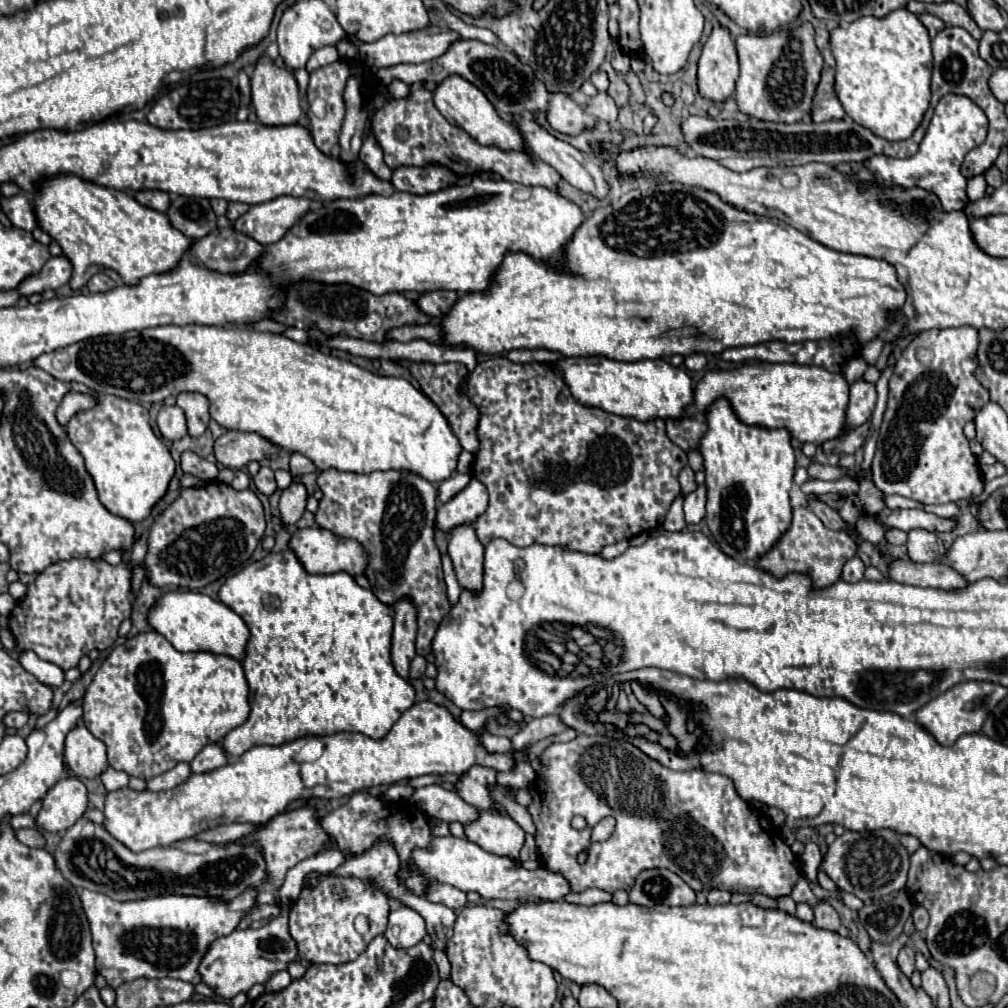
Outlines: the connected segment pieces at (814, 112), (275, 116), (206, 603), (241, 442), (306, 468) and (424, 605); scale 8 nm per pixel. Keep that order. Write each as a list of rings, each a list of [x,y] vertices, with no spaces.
[[[823,48],[823,70],[821,70],[821,80],[817,84],[815,96],[813,96],[813,108],[811,108],[811,120],[813,122],[825,122],[833,120],[835,116],[843,118],[841,114],[835,114],[835,108],[841,108],[839,102],[835,100],[837,94],[833,90],[833,78],[835,78],[835,60],[829,52],[829,48]]]
[[[263,56],[255,64],[255,70],[251,76],[251,94],[253,94],[255,112],[261,120],[261,124],[269,124],[269,126],[297,124],[303,114],[301,102],[299,102],[299,88],[297,88],[293,74],[287,68],[277,68],[267,56]]]
[[[167,592],[151,610],[149,624],[163,634],[179,652],[225,654],[235,660],[245,658],[249,628],[231,608],[201,592]]]
[[[229,430],[215,440],[213,454],[217,462],[221,462],[225,468],[241,470],[251,460],[277,458],[277,448],[273,448],[273,444],[261,440],[261,436],[253,432]]]
[[[297,452],[291,454],[291,474],[293,476],[303,476],[303,474],[311,474],[311,472],[317,472],[317,466],[309,458],[297,456]]]
[[[321,472],[319,488],[323,492],[323,500],[319,502],[319,510],[315,514],[315,522],[331,530],[337,536],[347,536],[359,540],[369,552],[369,566],[365,576],[371,582],[371,590],[375,596],[391,606],[391,600],[399,596],[409,596],[417,606],[417,654],[427,656],[433,652],[433,638],[439,630],[441,620],[449,614],[451,606],[447,600],[447,588],[443,582],[441,554],[435,546],[435,512],[437,512],[437,488],[421,480],[421,476],[413,476],[411,472],[371,472],[371,474],[353,474],[353,472]]]

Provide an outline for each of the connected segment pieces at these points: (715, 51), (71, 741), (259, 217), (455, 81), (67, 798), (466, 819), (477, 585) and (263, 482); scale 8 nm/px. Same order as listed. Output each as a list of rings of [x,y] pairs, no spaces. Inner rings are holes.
[[[715,24],[699,58],[699,92],[713,100],[723,102],[735,94],[739,76],[739,56],[729,28]]]
[[[79,724],[65,738],[65,764],[79,778],[97,778],[109,766],[105,744]]]
[[[279,196],[277,200],[251,206],[249,212],[235,222],[235,230],[255,238],[263,246],[269,246],[279,242],[287,230],[299,224],[311,206],[313,200],[309,198]]]
[[[449,76],[447,80],[443,80],[439,84],[439,88],[433,92],[433,100],[437,110],[449,120],[449,124],[463,128],[477,144],[481,146],[495,146],[503,152],[521,152],[525,150],[525,140],[521,136],[521,132],[517,130],[515,124],[503,120],[493,104],[485,98],[485,94],[481,90],[477,90],[471,82],[467,82],[461,76]]]
[[[61,778],[43,798],[37,824],[47,832],[63,832],[71,828],[87,810],[87,788],[79,778]]]
[[[437,784],[417,788],[411,802],[417,804],[417,808],[421,808],[427,816],[443,820],[447,824],[451,824],[451,822],[469,824],[479,818],[477,808],[473,808],[471,804],[461,800],[455,792],[449,792]]]
[[[473,526],[453,528],[453,532],[449,536],[449,556],[453,560],[453,570],[455,570],[459,586],[463,590],[481,592],[481,588],[483,588],[483,544],[477,540]]]
[[[261,466],[261,470],[257,472],[257,476],[253,476],[253,482],[257,486],[257,490],[265,496],[273,494],[275,492],[275,478],[273,478],[273,470],[267,468],[267,466]]]

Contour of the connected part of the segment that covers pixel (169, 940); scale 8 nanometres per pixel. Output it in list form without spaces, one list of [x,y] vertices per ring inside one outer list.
[[[245,888],[233,900],[221,900],[215,896],[183,896],[183,894],[163,894],[143,900],[117,902],[101,892],[81,892],[81,904],[89,920],[89,928],[93,934],[93,948],[97,956],[97,972],[107,980],[109,986],[119,988],[125,982],[133,982],[137,978],[181,978],[183,982],[201,984],[199,964],[209,950],[209,946],[221,938],[229,936],[241,922],[243,916],[251,914],[257,908],[257,888]]]

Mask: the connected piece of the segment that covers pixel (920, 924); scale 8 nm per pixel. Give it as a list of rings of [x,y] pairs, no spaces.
[[[917,906],[911,916],[913,916],[913,922],[915,922],[915,928],[917,928],[919,932],[923,932],[923,930],[927,928],[927,924],[929,924],[929,914],[927,914],[927,910],[925,910],[923,906]]]

